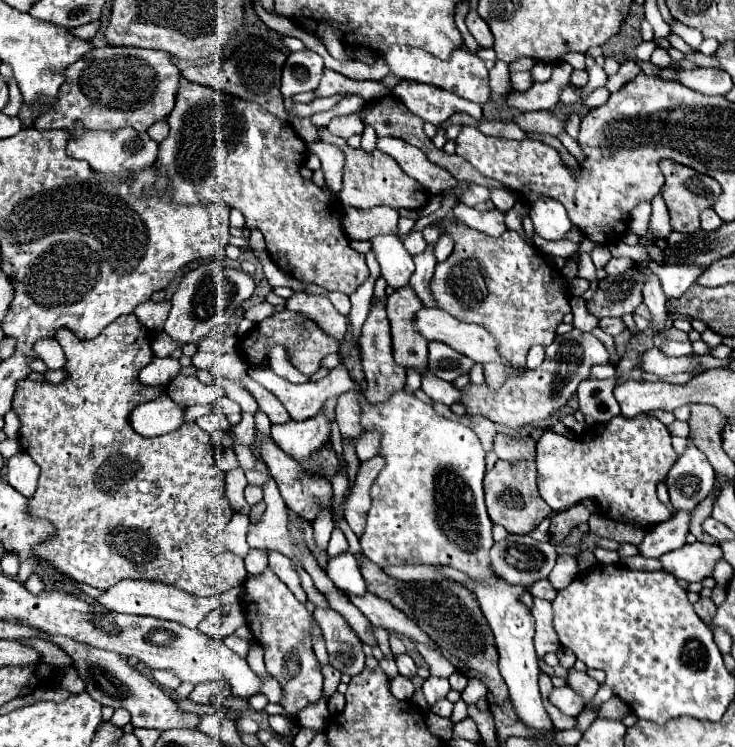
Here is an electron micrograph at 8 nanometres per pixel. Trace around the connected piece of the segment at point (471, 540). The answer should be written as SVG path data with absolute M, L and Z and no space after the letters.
M400 389L390 395L384 403L368 403L362 395L358 399L362 407L362 431L380 433L380 457L386 459L386 467L380 471L376 481L372 483L372 507L368 511L366 527L360 537L360 545L364 555L380 567L386 565L448 565L460 569L478 581L476 597L484 617L490 623L490 629L496 637L496 649L500 653L500 675L508 685L510 701L514 705L516 715L526 727L536 731L552 731L552 719L542 703L540 689L538 689L538 657L534 651L534 619L530 609L520 603L520 595L526 591L520 585L508 585L498 579L488 561L488 551L494 543L492 539L492 521L486 513L484 505L484 449L478 435L464 423L446 419L434 411L432 405L424 403L416 395Z

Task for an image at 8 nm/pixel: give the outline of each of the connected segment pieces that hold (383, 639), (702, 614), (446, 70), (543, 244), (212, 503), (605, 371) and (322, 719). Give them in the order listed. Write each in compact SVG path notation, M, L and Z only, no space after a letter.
M372 625L372 631L374 631L374 637L376 637L382 653L388 658L394 658L389 645L389 633L385 629L382 629L382 627L374 625Z
M700 597L700 599L694 603L694 611L698 613L698 617L700 617L706 625L710 625L712 615L716 613L716 605L714 605L714 601L712 601L710 597Z
M395 44L390 47L390 51L386 51L383 58L386 65L390 67L390 73L400 79L408 79L408 81L416 81L416 83L430 83L440 89L452 91L468 101L474 101L478 105L484 105L488 101L488 95L490 95L488 69L486 69L484 61L468 49L456 49L456 51L452 51L450 59L442 61L442 59L436 59L434 55L428 55L428 51L418 51L416 47Z
M534 235L534 245L544 253L544 255L552 255L552 257L574 257L578 255L578 247L580 243L572 243L568 239L558 239L558 241L546 241L538 235Z
M122 315L120 319L116 319L116 323L108 325L96 339L92 341L84 341L84 339L76 339L76 335L72 335L68 329L60 329L56 331L56 341L62 345L64 355L66 355L66 379L58 385L46 383L46 381L30 381L30 379L22 379L20 383L16 383L16 393L14 393L14 401L12 401L12 411L18 415L20 421L20 445L24 451L28 451L28 455L40 465L40 479L38 479L38 489L36 493L28 499L28 513L34 519L48 519L54 525L54 533L44 539L44 543L36 543L34 553L48 565L52 565L56 571L68 575L70 579L74 579L76 583L86 583L98 589L108 589L112 585L116 585L122 579L156 579L156 581L166 581L172 585L178 585L180 589L188 591L190 595L200 595L200 597L212 597L218 593L224 593L226 589L238 587L244 583L246 579L246 567L244 567L244 559L240 559L238 555L230 553L224 545L224 541L218 541L218 537L224 533L226 523L232 519L232 509L228 505L226 499L226 477L224 473L218 469L216 461L214 461L214 447L210 443L210 435L200 429L196 423L184 423L180 429L160 435L160 437L142 437L138 435L132 425L128 423L128 415L130 411L136 409L136 405L146 403L150 399L160 397L160 393L166 391L166 387L160 385L144 385L138 379L138 373L142 367L146 367L148 363L152 363L154 353L152 353L152 343L150 343L150 329L146 329L136 315Z
M612 363L594 365L590 371L590 379L612 379L612 377L616 377L616 367Z
M322 695L320 701L304 707L298 713L298 725L303 728L309 728L316 731L323 731L327 726L327 719L330 721L331 715L328 713L328 699Z

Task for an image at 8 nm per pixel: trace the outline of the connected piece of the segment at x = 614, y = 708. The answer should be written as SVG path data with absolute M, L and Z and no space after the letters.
M614 697L614 703L604 703L598 709L598 717L600 719L616 719L616 721L622 721L628 713L630 713L628 705L622 699L618 699L618 697Z

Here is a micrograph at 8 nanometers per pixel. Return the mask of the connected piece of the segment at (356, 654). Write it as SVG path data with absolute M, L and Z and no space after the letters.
M316 607L314 617L324 631L330 665L336 667L340 673L358 675L364 669L366 655L362 651L362 641L356 637L354 629L334 609Z

